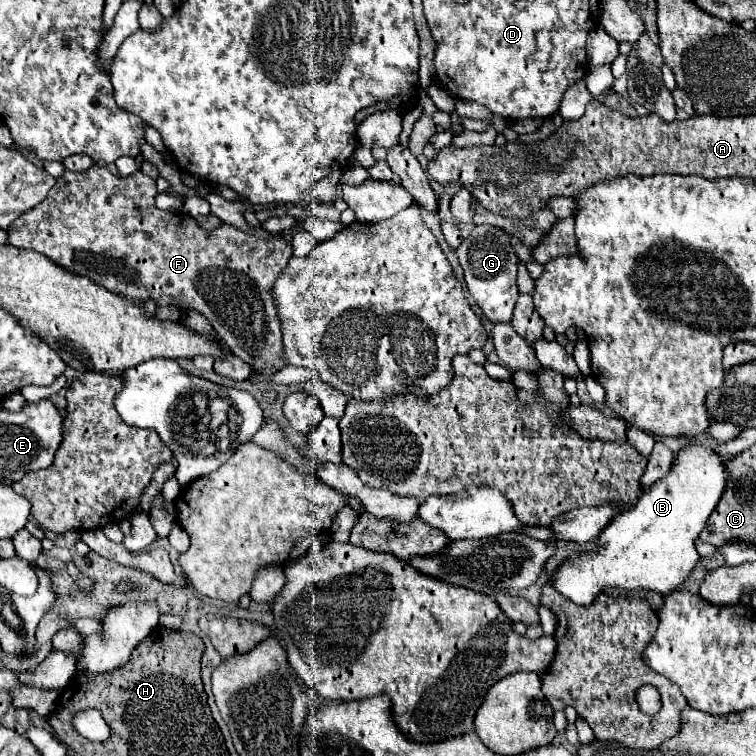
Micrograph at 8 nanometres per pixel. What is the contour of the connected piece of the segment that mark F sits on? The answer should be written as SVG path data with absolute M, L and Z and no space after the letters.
M97 164L83 172L65 170L49 190L47 198L9 226L7 242L15 248L35 250L57 266L77 276L87 276L95 284L121 294L131 302L155 300L157 306L167 304L177 306L179 310L197 310L209 320L227 348L253 370L281 370L285 366L281 320L271 296L271 288L279 278L279 272L293 256L291 242L287 242L281 234L259 238L231 224L221 224L213 232L207 232L199 228L195 218L185 212L159 210L155 206L155 196L155 180L141 170L127 178L115 176L105 166Z

